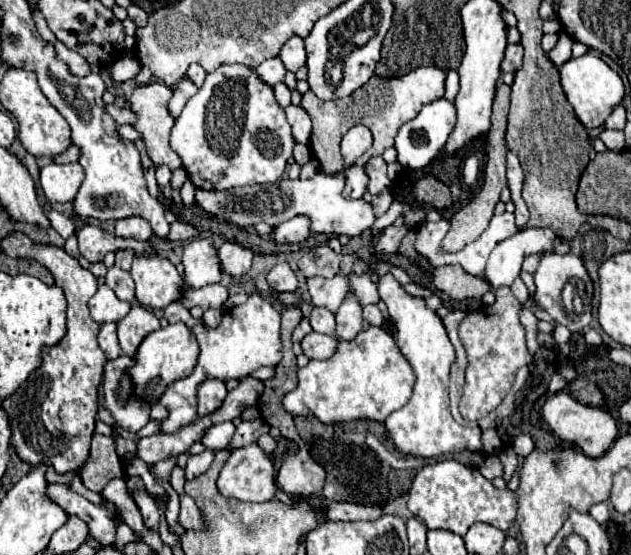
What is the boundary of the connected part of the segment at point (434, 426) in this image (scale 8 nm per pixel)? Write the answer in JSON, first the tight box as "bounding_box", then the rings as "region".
{"bounding_box":[379,275,481,457],"region":[[[391,275],[379,279],[379,295],[387,303],[389,315],[397,327],[397,347],[409,361],[415,373],[413,395],[409,403],[385,419],[385,427],[395,443],[395,449],[411,457],[437,457],[453,451],[481,451],[481,429],[459,425],[449,409],[449,367],[455,361],[455,349],[447,337],[443,321],[435,311],[425,307],[425,301],[411,297],[401,289],[401,283]]]}

